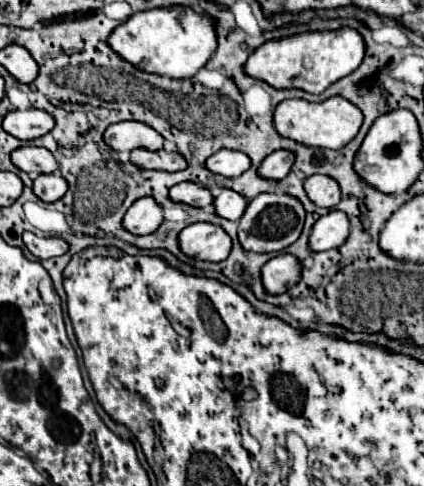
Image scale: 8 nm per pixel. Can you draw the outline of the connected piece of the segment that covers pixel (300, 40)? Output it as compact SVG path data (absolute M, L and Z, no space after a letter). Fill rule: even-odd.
M352 27L332 31L306 31L290 37L266 41L246 61L244 71L272 87L298 87L310 93L322 93L334 81L350 75L364 59L364 39Z

